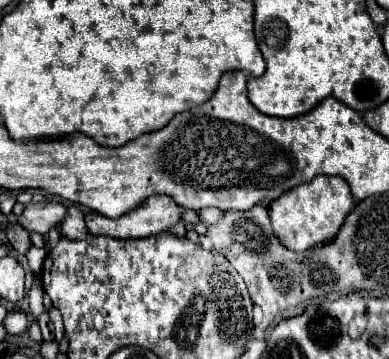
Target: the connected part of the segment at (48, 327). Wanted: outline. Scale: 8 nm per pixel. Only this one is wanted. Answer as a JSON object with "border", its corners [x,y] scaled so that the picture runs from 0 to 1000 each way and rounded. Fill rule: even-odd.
{"border":[[[111,869],[111,875],[95,886],[95,897],[100,897],[100,914],[105,914],[111,947],[136,947],[136,903],[131,903],[131,891],[126,891],[126,875]]]}

